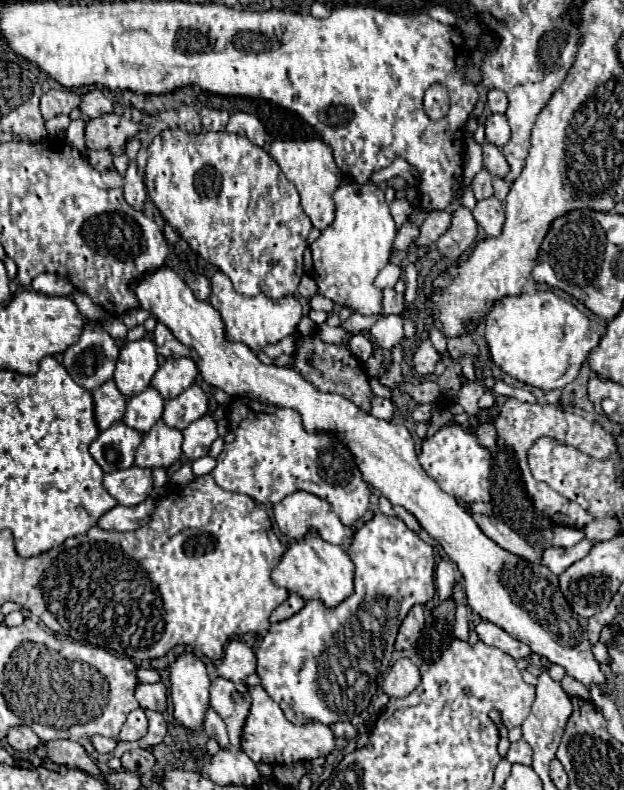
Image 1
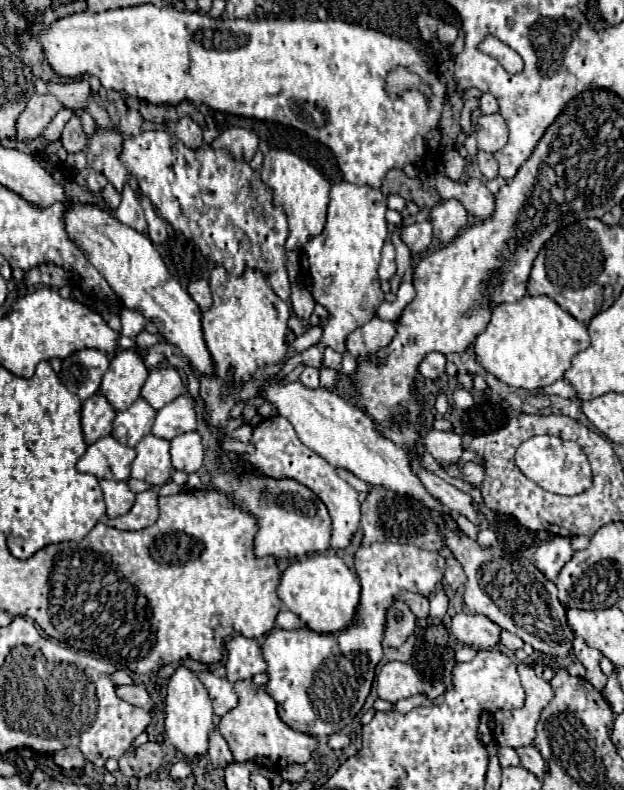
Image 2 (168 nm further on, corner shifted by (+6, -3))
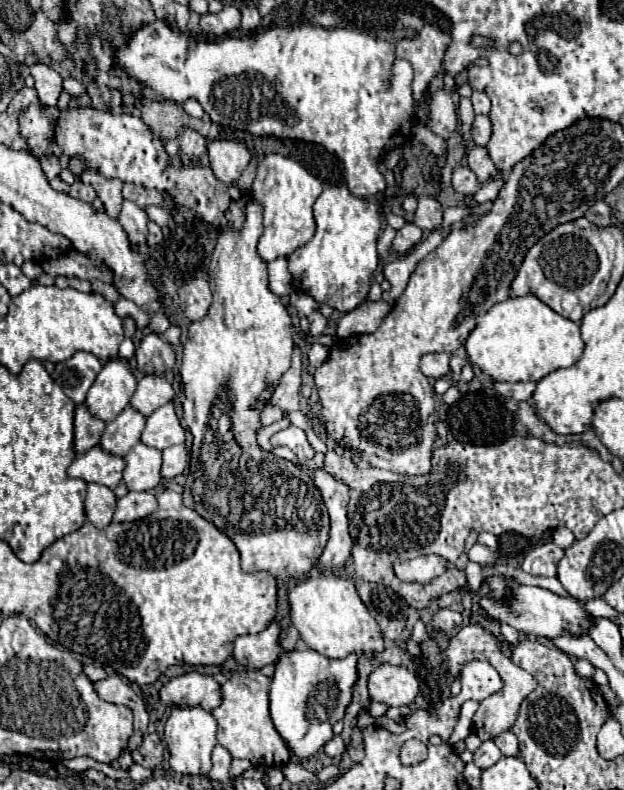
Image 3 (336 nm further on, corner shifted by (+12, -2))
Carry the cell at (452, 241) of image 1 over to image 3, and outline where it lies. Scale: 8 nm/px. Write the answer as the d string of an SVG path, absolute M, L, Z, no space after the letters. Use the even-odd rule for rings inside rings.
M420 195L418 209L414 213L414 223L424 231L432 231L440 227L442 225L442 205L430 195Z

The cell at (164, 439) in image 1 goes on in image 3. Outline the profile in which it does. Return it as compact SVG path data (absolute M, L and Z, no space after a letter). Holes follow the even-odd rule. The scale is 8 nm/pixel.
M136 443L124 457L124 483L128 491L152 491L162 481L162 453L144 443Z

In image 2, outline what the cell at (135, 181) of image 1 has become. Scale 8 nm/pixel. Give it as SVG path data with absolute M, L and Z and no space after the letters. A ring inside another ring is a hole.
M130 184L124 186L124 190L122 190L122 202L120 202L120 206L114 210L114 216L116 216L122 224L126 224L126 226L130 226L130 228L136 228L138 232L144 232L144 228L146 228L144 210L142 210L138 198L134 196L134 190L130 188Z

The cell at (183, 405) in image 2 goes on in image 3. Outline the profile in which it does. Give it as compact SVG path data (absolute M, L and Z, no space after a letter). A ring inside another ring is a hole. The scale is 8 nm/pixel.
M172 403L158 407L146 419L146 427L142 431L142 443L156 447L158 451L164 451L166 447L184 443L184 429L176 417Z

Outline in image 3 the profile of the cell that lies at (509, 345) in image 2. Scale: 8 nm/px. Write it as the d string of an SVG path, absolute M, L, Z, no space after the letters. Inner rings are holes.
M534 295L508 297L496 303L486 315L476 319L476 327L466 339L466 353L472 365L480 367L494 381L538 381L548 373L574 365L584 343L580 325L564 319Z

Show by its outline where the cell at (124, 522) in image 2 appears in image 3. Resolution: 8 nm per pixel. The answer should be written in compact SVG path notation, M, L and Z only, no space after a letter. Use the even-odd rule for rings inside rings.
M142 491L142 493L128 493L126 497L118 499L116 503L116 513L114 521L136 521L146 515L150 515L158 507L156 497L152 491Z

